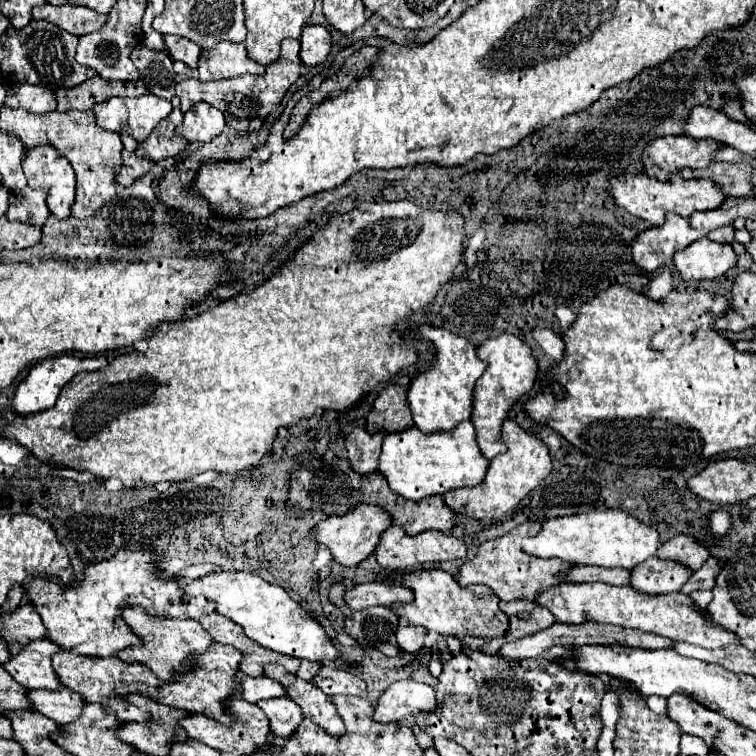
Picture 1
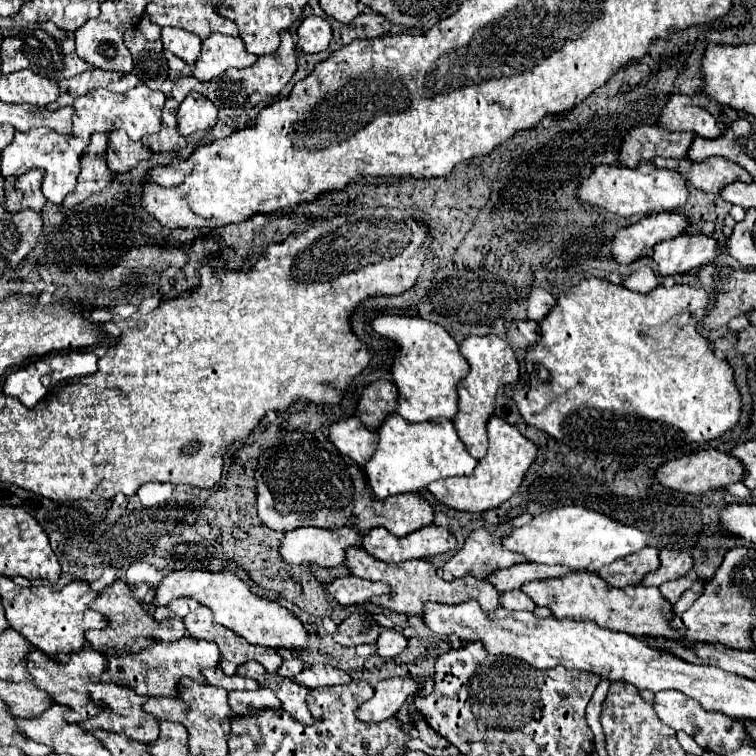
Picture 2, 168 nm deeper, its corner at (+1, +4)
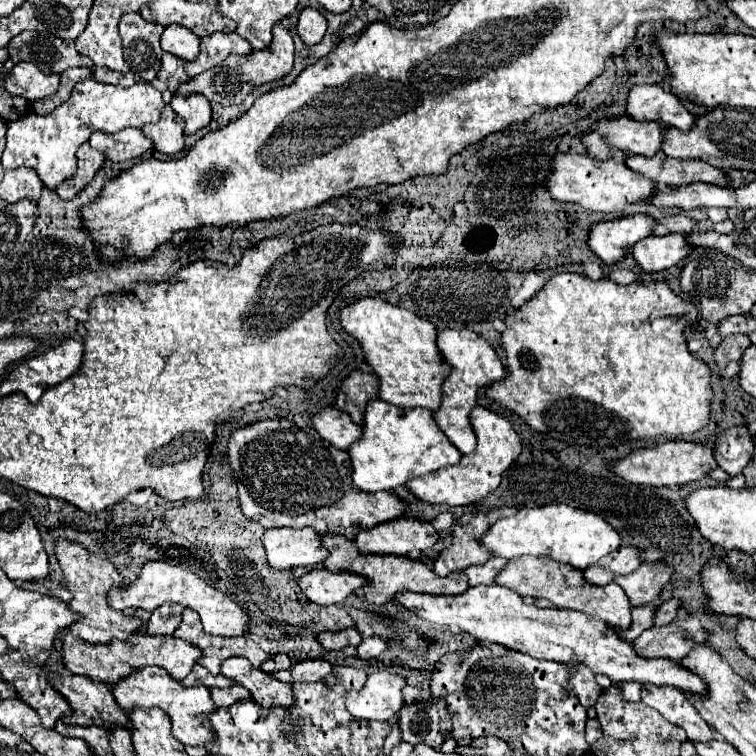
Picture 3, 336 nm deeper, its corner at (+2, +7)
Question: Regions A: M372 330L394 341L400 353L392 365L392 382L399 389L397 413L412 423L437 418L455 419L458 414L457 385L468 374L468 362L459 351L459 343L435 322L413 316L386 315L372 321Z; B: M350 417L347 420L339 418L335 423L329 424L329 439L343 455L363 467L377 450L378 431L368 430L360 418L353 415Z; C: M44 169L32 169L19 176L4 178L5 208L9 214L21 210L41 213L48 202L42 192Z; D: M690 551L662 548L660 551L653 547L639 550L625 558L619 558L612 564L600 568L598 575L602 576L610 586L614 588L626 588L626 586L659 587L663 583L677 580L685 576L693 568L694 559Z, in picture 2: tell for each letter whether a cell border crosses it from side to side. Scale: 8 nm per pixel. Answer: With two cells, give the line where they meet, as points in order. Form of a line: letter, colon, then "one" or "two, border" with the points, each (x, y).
A: one
B: one
C: one
D: two, border (658, 551), (658, 568), (651, 571), (642, 580), (642, 584)

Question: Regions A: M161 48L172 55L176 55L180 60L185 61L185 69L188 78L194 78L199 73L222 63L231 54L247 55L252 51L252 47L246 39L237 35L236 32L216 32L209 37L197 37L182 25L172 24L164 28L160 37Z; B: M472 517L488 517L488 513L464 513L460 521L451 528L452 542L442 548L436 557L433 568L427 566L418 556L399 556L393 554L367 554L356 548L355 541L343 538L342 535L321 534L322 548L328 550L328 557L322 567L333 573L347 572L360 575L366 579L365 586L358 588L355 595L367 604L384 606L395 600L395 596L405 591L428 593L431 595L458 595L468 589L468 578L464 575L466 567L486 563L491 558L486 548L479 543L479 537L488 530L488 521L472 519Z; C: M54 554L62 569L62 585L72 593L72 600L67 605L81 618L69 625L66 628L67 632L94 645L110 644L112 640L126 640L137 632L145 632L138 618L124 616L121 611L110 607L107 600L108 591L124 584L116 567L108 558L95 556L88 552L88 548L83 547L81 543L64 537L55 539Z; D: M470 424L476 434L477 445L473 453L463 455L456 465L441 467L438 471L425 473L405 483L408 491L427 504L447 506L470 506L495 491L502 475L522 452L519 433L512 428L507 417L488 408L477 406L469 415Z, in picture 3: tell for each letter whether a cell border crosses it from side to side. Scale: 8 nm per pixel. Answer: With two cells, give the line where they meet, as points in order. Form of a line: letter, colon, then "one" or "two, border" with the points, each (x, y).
A: two, border (201, 38), (198, 55), (186, 62)
B: two, border (433, 568), (439, 576), (445, 576), (453, 570), (461, 570), (463, 572)
C: one
D: one

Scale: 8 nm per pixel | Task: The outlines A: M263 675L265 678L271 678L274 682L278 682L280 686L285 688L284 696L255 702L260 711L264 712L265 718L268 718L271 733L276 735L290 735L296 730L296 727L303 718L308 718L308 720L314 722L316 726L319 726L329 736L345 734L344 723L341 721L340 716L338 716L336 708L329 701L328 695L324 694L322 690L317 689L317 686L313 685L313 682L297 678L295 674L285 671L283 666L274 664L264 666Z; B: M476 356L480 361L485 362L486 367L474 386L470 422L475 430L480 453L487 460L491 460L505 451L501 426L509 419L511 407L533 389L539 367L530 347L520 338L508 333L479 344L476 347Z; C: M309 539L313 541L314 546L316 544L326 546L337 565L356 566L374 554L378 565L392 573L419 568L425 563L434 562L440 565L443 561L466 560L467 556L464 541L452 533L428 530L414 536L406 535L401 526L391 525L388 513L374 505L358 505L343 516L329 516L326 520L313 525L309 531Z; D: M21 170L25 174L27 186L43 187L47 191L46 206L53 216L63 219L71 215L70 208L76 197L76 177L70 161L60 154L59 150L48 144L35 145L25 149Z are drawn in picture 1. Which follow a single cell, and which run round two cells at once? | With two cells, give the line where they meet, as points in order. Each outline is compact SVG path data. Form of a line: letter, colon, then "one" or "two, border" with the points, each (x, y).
A: two, border (285, 695), (296, 704), (303, 717)
B: one
C: two, border (390, 525), (378, 536), (373, 553)
D: one

